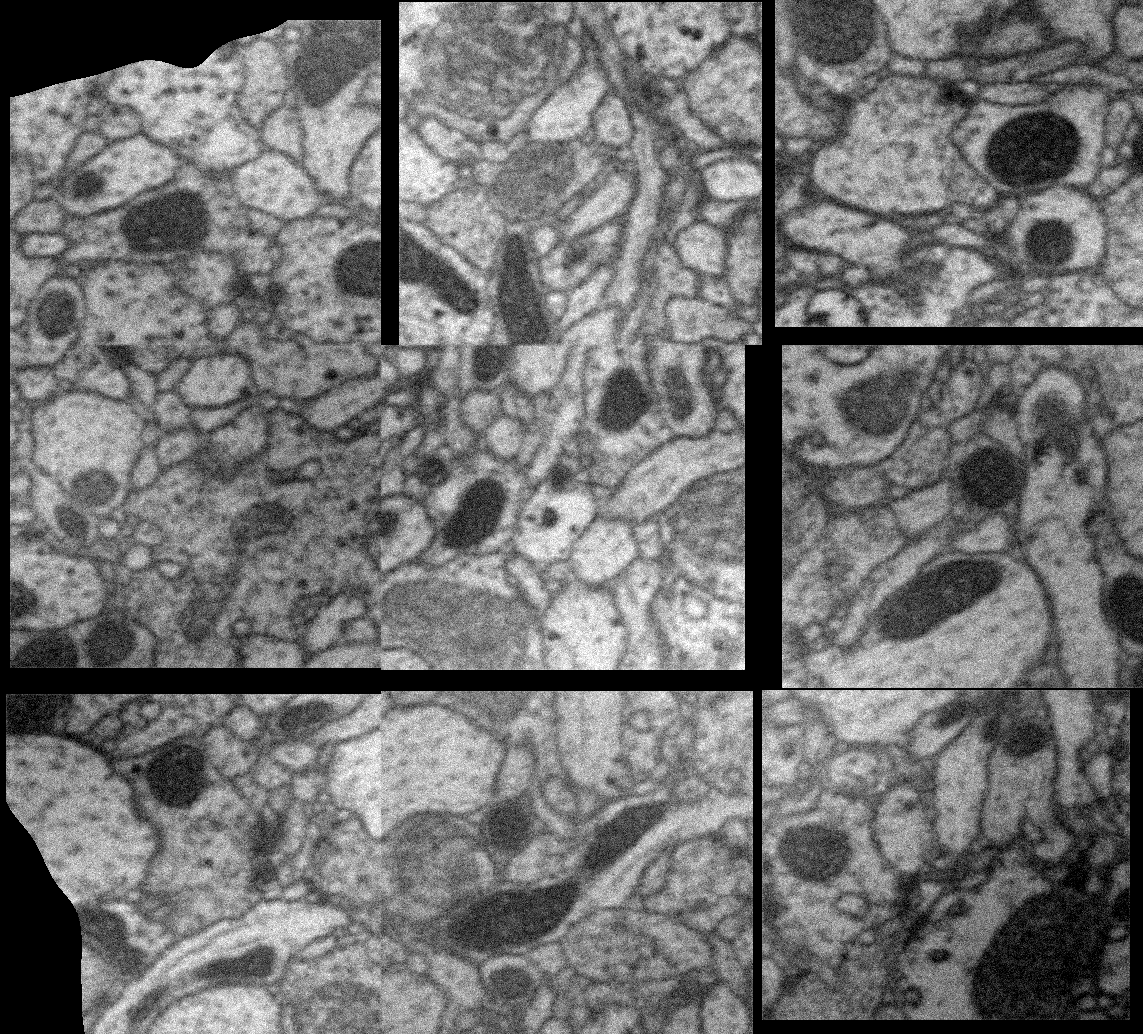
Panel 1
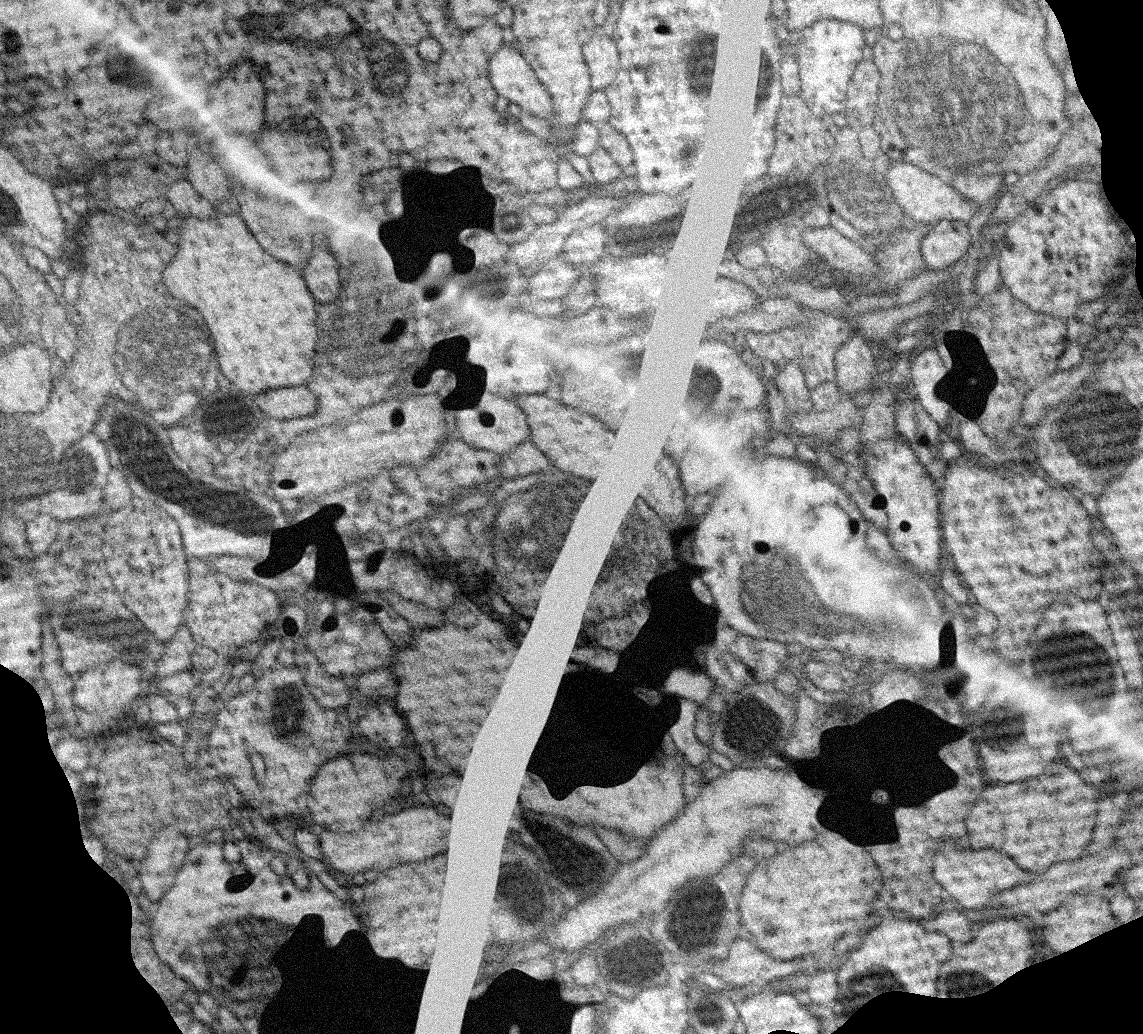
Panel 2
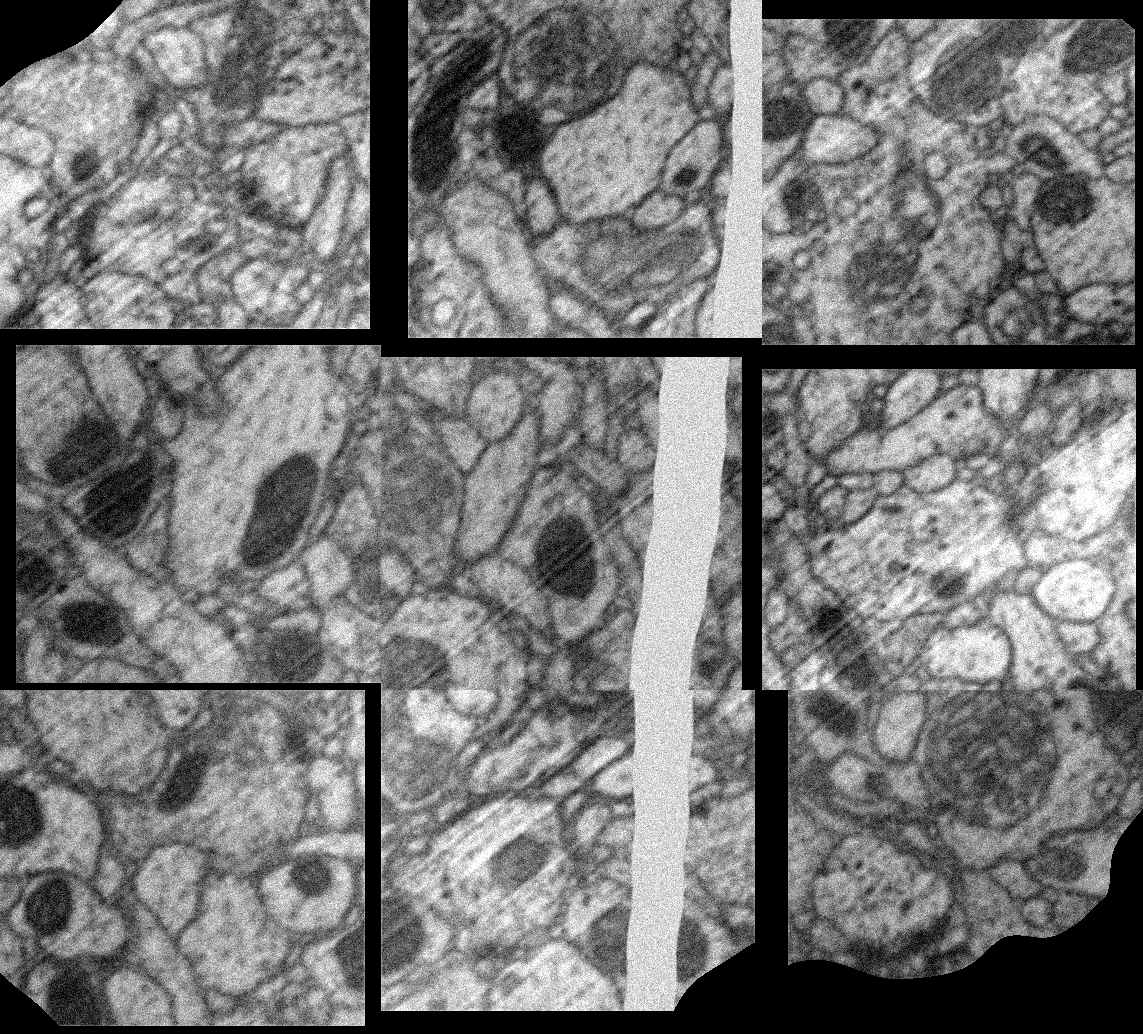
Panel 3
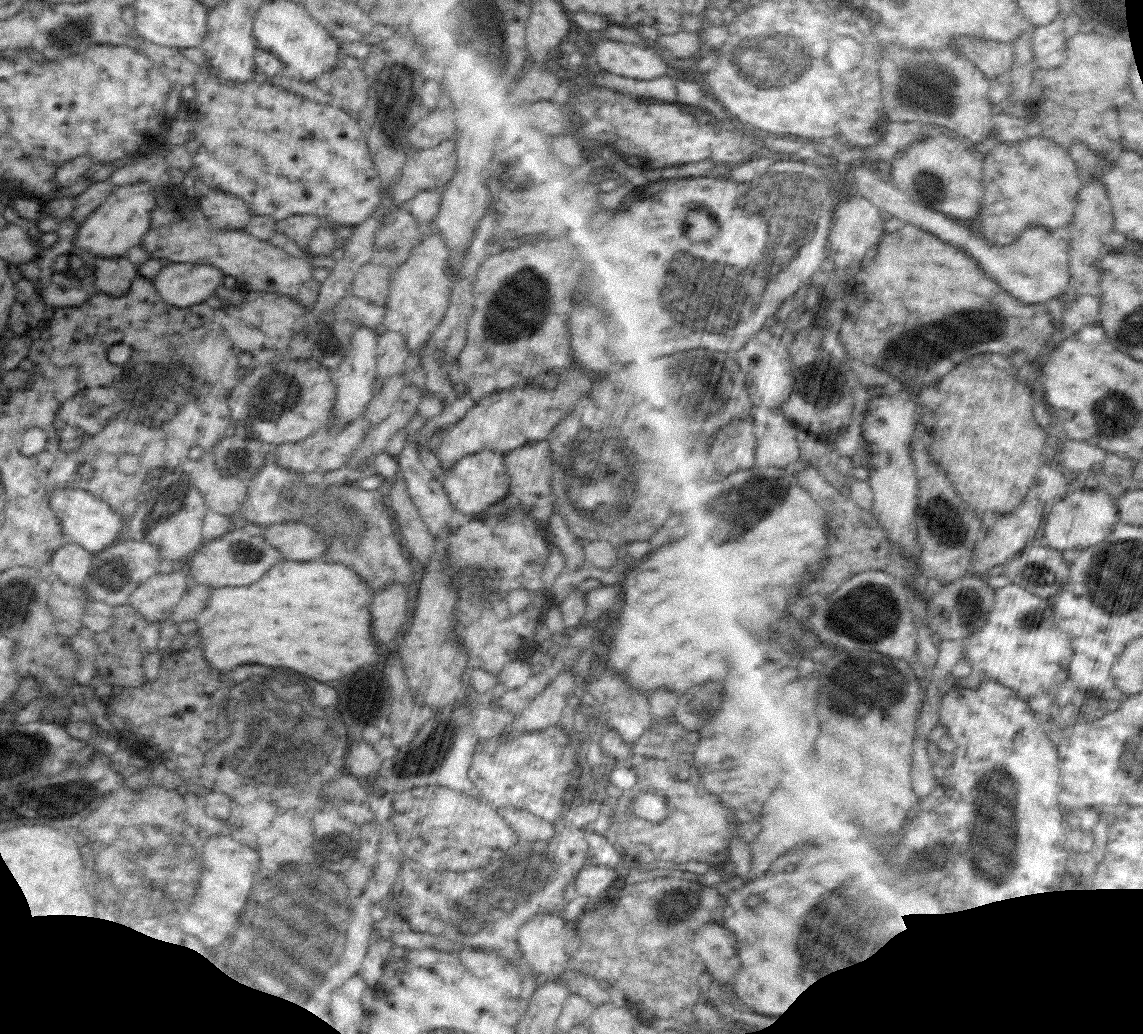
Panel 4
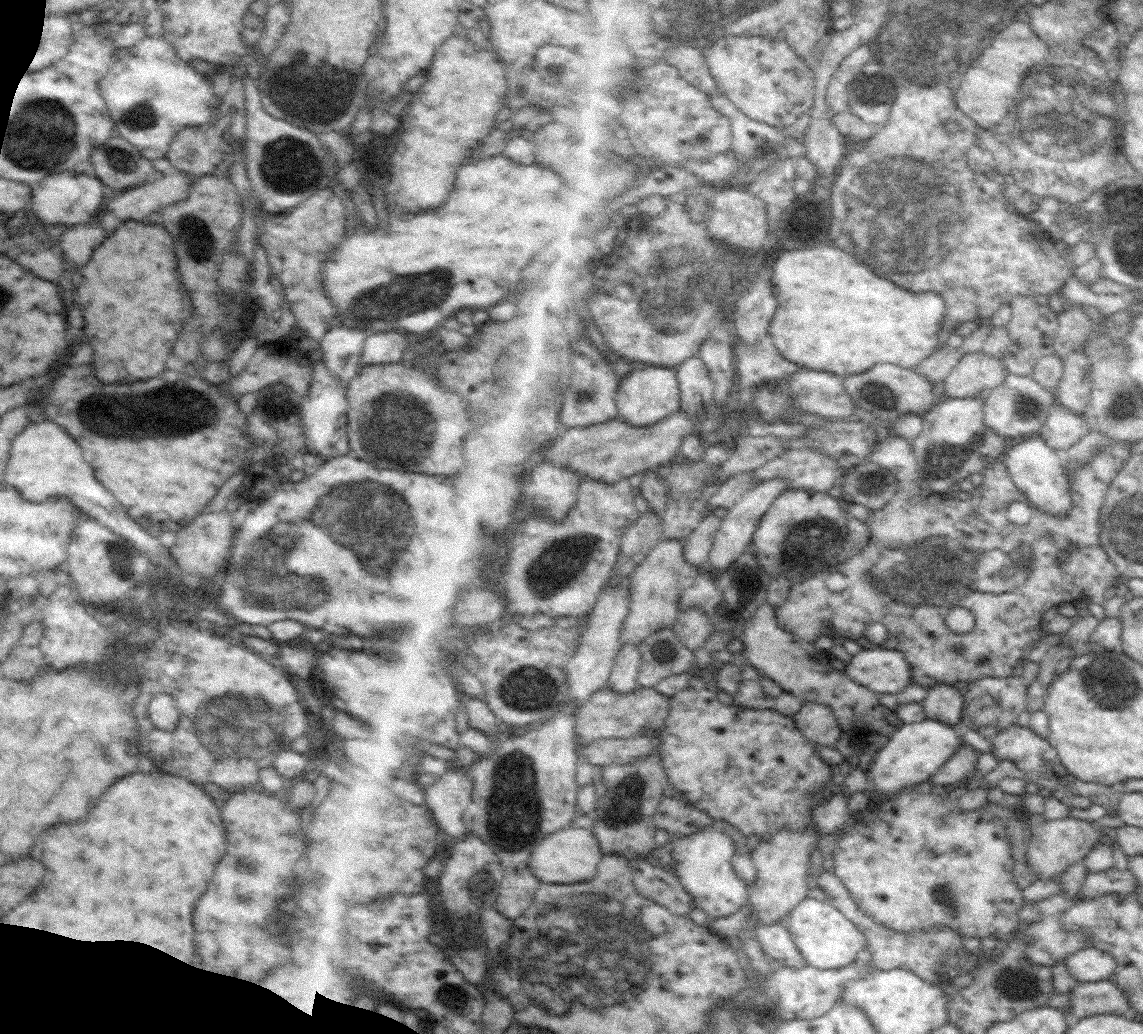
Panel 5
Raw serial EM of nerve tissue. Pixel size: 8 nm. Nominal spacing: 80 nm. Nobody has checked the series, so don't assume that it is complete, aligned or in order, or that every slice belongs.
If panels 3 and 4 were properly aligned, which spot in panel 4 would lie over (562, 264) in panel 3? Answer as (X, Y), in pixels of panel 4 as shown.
(394, 562)

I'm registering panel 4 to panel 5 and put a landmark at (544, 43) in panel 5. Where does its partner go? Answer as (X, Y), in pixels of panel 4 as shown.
(668, 822)

